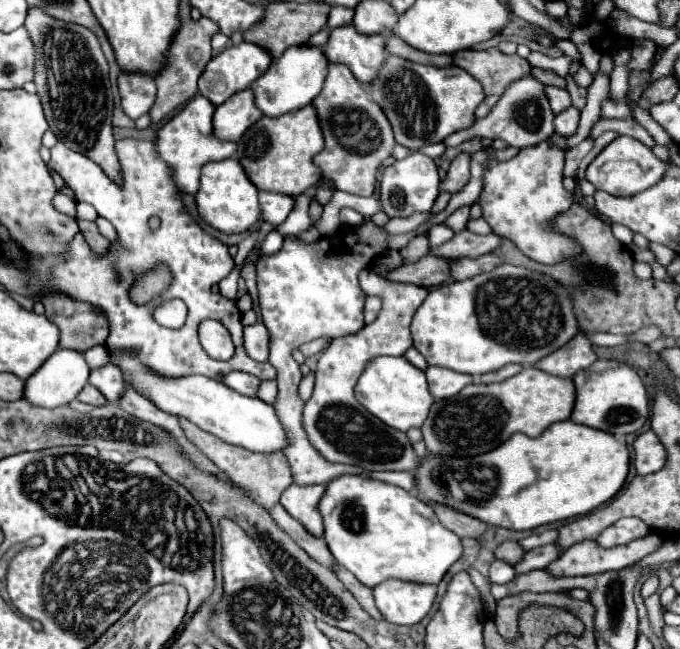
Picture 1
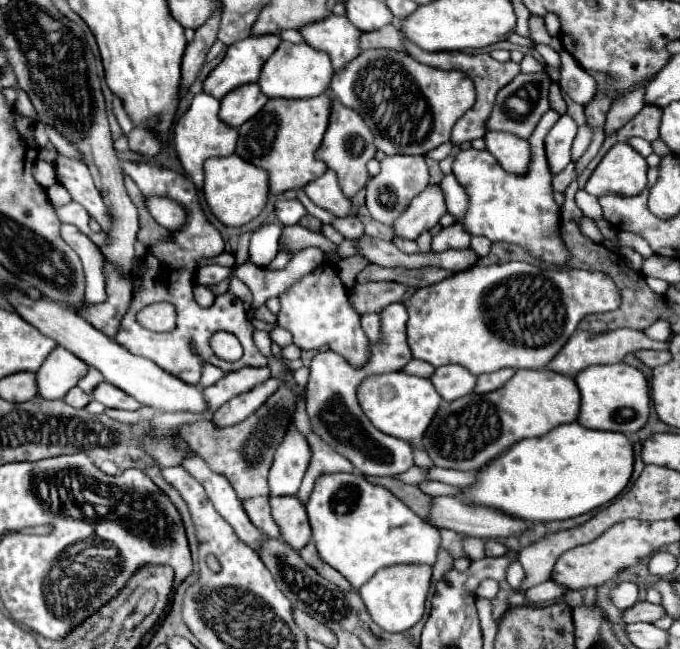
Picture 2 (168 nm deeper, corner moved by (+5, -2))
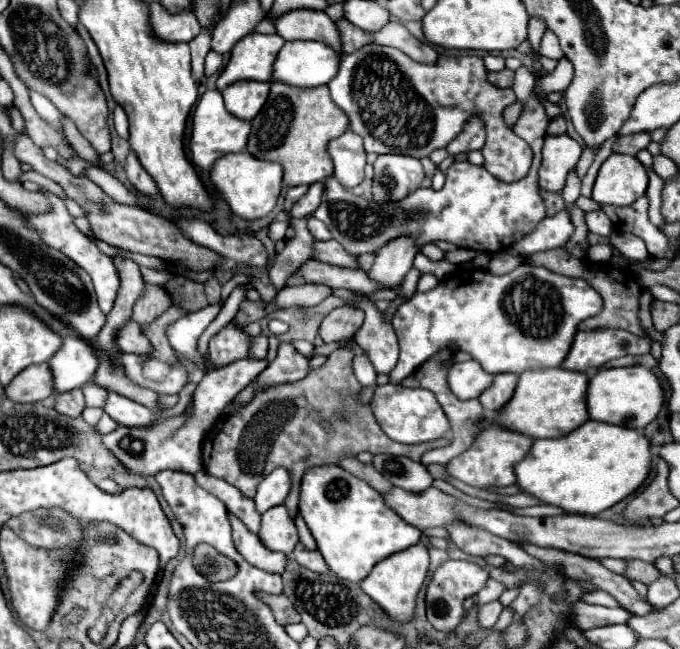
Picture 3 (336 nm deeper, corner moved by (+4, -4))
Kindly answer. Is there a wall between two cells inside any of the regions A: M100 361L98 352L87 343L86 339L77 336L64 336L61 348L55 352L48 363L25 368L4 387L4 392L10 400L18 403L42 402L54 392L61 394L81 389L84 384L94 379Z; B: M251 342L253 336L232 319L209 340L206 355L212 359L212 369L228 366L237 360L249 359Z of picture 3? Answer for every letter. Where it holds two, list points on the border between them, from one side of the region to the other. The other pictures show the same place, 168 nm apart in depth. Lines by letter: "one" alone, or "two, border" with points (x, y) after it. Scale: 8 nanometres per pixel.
A: two, border (48, 363), (52, 377), (54, 391)
B: one

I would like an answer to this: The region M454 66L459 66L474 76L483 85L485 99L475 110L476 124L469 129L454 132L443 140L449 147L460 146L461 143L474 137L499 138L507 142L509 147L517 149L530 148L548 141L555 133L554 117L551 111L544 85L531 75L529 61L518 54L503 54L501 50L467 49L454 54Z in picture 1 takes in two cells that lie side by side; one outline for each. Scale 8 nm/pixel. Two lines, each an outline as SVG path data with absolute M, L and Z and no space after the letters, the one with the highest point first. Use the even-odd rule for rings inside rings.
M490 48L489 50L476 50L467 49L462 50L454 54L454 66L459 66L467 73L474 76L483 85L485 99L479 104L477 110L475 110L475 117L478 119L485 118L489 115L489 112L496 106L497 101L506 92L506 88L510 87L517 80L526 79L526 76L531 75L531 66L529 61L518 54L503 54L501 50Z
M529 75L526 76L526 79L510 84L487 117L477 119L476 124L471 125L469 129L454 132L442 143L449 148L460 146L461 143L474 137L490 138L491 140L499 138L507 142L509 147L530 148L532 145L548 141L555 133L554 117L555 113L551 111L547 95L544 92L544 85L533 78L533 75Z

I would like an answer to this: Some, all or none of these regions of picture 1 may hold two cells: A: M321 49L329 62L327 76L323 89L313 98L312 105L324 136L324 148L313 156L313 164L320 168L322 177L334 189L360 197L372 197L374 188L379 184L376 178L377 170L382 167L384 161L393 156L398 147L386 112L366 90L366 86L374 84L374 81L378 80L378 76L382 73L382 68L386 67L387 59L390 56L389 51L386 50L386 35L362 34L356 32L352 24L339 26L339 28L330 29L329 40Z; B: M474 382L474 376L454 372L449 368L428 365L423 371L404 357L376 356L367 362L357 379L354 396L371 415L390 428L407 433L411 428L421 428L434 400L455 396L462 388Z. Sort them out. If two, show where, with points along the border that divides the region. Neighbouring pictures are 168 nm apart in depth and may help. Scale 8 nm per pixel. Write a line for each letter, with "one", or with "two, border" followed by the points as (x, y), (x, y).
A: two, border (329, 62), (342, 63), (365, 87)
B: two, border (424, 371), (427, 390), (434, 399)

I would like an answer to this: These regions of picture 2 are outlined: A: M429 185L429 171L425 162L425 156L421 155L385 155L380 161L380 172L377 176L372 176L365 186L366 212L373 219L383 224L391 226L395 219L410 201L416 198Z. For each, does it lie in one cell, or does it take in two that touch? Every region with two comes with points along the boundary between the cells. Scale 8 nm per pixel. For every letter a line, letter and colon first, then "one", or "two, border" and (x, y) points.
A: one

